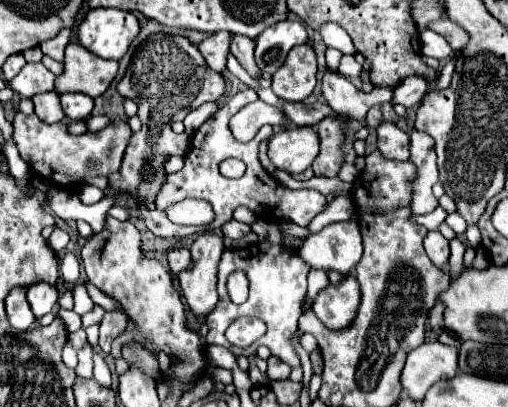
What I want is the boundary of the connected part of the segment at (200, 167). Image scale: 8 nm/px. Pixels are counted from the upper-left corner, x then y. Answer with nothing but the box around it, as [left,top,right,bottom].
[139,90,327,238]

